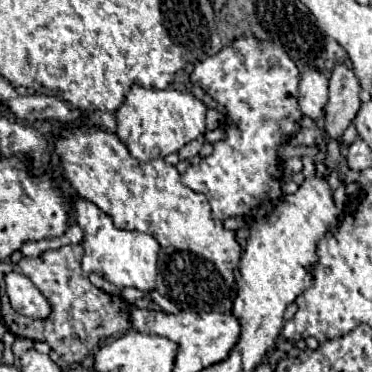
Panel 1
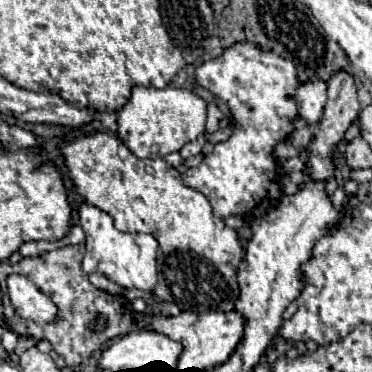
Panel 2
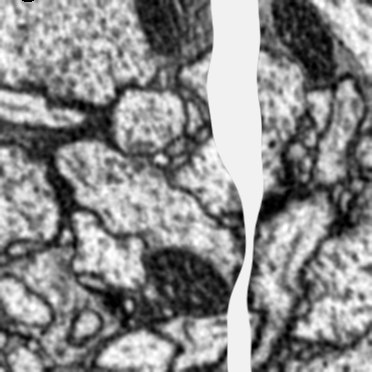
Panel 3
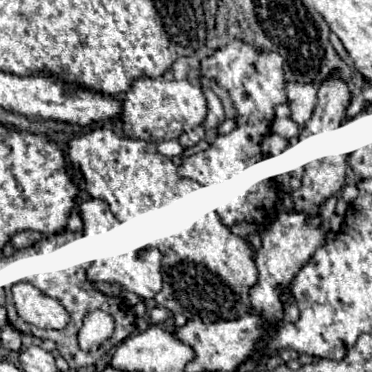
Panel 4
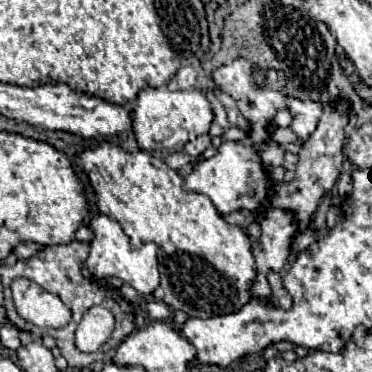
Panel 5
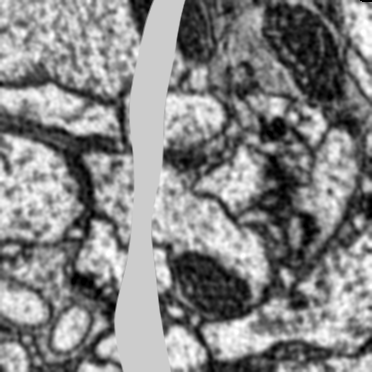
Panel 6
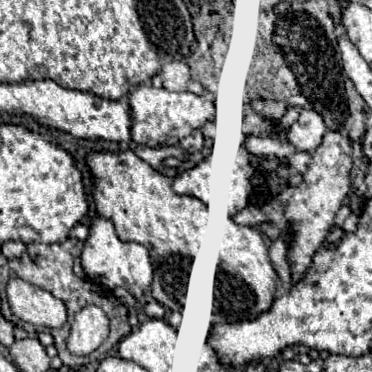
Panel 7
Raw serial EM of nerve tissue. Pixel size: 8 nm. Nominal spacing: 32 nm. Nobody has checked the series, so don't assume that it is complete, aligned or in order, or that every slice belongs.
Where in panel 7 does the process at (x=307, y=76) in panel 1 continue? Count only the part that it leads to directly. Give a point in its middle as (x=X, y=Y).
(x=306, y=134)

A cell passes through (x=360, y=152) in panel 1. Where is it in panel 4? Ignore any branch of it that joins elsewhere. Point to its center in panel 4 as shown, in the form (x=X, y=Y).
(x=366, y=162)

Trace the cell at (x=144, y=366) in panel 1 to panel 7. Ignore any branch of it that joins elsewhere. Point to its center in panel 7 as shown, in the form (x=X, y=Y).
(x=163, y=351)

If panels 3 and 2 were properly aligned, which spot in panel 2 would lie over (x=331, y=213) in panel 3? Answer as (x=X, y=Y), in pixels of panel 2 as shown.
(x=324, y=213)

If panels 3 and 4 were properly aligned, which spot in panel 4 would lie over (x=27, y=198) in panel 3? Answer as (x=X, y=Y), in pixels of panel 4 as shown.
(x=36, y=187)

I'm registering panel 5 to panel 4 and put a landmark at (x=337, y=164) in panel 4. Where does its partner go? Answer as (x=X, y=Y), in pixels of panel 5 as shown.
(x=333, y=155)

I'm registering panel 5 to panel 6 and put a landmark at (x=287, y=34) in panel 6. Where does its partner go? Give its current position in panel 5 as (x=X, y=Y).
(x=282, y=34)

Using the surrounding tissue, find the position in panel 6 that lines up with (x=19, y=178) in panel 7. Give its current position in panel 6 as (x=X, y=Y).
(x=19, y=179)

